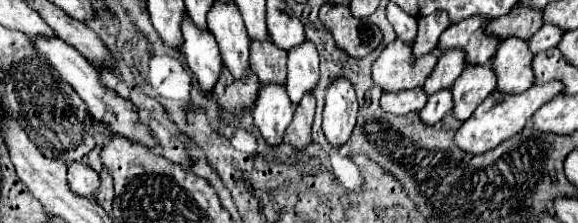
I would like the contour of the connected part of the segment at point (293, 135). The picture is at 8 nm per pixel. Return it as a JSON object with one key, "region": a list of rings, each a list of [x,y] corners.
{"region":[[[306,93],[306,97],[302,97],[302,101],[296,105],[290,127],[286,129],[286,137],[294,149],[304,149],[312,141],[310,129],[314,119],[314,107],[316,107],[316,99],[312,93]]]}

